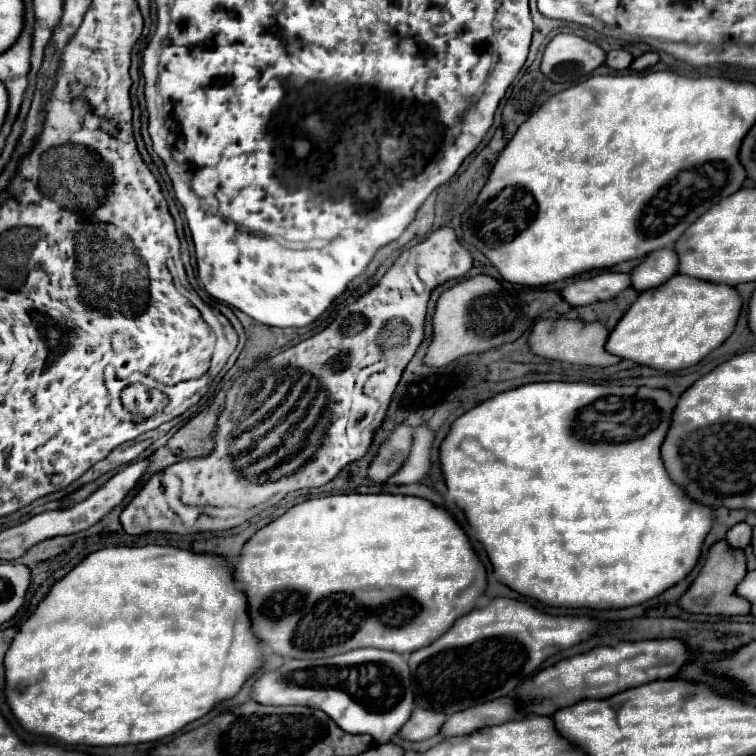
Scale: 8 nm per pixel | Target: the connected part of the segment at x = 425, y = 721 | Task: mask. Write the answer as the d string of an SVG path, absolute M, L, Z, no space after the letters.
M415 709L411 719L401 727L399 737L407 741L423 741L437 735L445 723L445 713L435 713L433 709Z

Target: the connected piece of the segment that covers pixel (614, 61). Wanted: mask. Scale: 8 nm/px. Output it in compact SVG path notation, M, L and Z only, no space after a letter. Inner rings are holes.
M617 49L617 51L607 53L607 65L611 69L617 69L617 71L627 69L631 65L631 61L633 61L633 55L629 51L625 51L625 49Z

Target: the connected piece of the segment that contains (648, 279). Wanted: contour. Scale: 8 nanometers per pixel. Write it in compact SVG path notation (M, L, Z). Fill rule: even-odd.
M673 247L649 253L641 265L631 271L631 283L637 291L659 287L675 275L675 265L679 265L679 257L675 257Z

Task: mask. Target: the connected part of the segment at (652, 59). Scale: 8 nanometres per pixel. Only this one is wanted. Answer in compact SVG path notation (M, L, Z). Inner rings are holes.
M645 53L633 61L633 70L636 72L646 71L648 68L653 67L659 60L659 57L655 53Z

